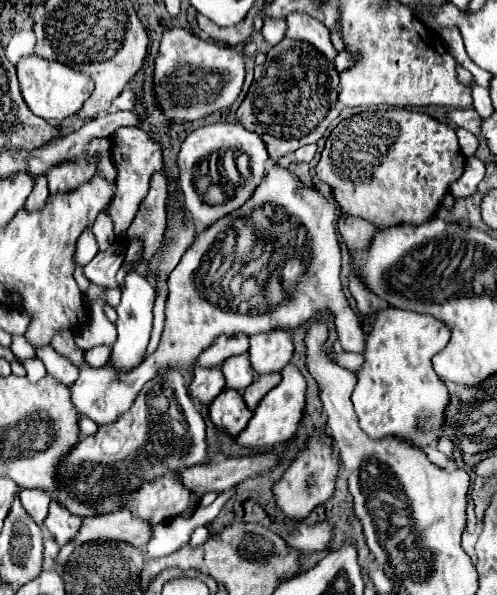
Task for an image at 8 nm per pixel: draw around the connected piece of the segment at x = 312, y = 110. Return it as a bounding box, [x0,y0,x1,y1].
[237,38,339,160]

